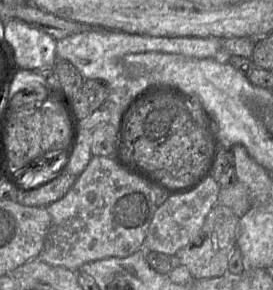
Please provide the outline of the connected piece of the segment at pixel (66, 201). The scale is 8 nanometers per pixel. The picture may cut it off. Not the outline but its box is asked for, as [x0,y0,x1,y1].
[38,156,158,271]

